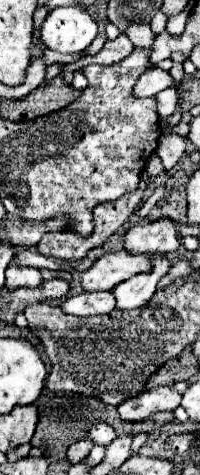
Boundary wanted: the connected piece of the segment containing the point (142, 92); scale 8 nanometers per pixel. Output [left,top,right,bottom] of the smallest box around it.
[134,68,176,98]

